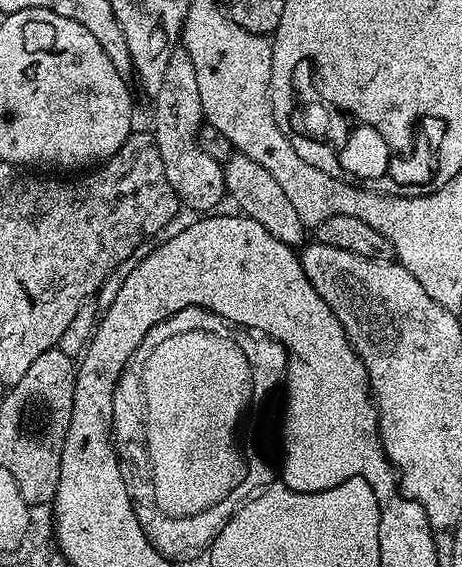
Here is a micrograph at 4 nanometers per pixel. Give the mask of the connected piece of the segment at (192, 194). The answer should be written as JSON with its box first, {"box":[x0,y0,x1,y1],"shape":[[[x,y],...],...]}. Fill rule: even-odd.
{"box":[151,48,226,212],"shape":[[[174,48],[171,56],[167,60],[167,72],[163,72],[163,84],[159,88],[159,92],[152,95],[153,102],[153,127],[151,133],[153,139],[157,142],[159,148],[159,156],[163,156],[163,172],[167,172],[167,180],[171,184],[171,188],[177,194],[178,203],[190,206],[193,210],[201,210],[197,212],[209,212],[221,202],[221,197],[226,197],[226,189],[224,184],[224,172],[222,163],[216,162],[199,148],[197,143],[197,130],[203,123],[203,115],[201,112],[201,101],[199,100],[199,84],[195,84],[195,68],[191,64],[191,60],[187,56],[187,52],[183,48]]]}

